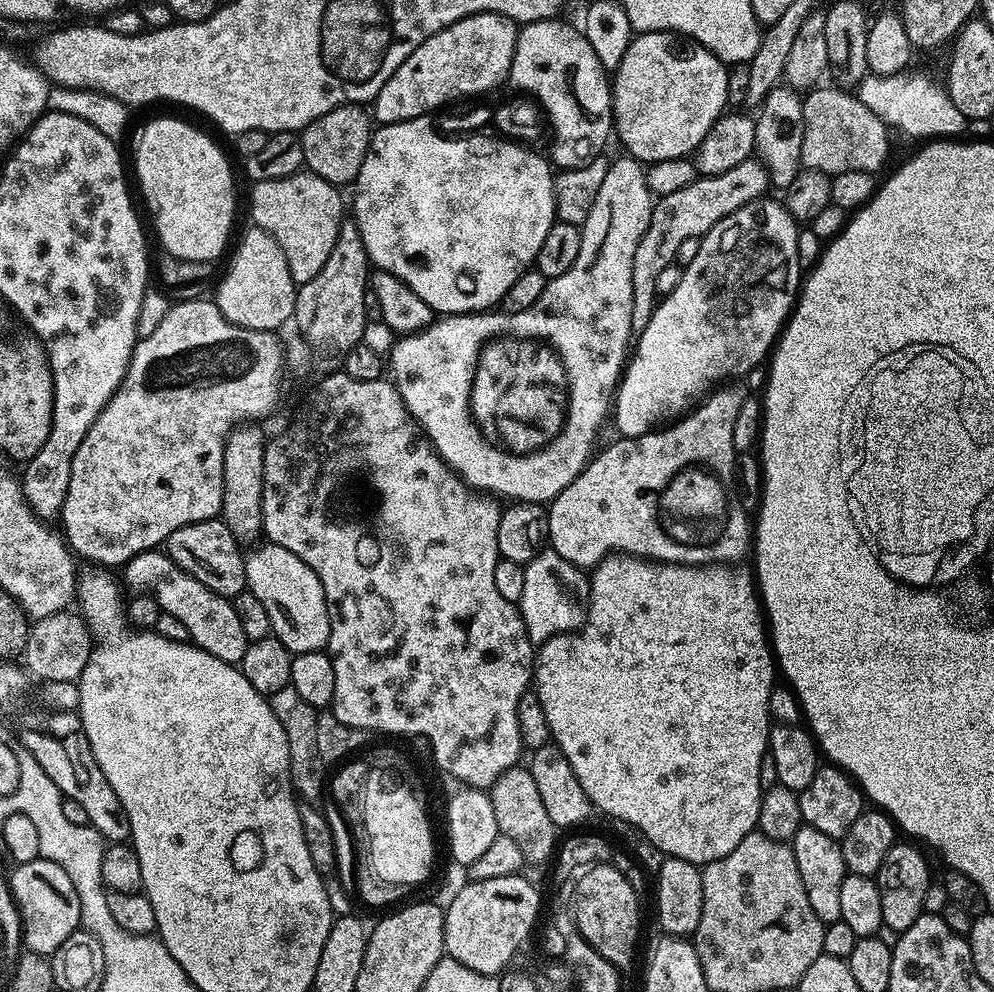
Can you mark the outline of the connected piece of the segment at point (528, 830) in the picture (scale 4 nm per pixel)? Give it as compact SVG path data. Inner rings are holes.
M516 765L503 772L490 789L491 805L494 806L494 818L498 822L501 835L511 838L522 851L527 865L540 864L550 854L555 853L558 844L558 830L547 815L546 806L539 797L538 786L527 767Z

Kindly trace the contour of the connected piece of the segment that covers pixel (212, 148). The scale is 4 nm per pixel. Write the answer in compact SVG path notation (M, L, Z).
M164 116L150 121L140 132L140 141L136 144L136 176L140 179L140 192L152 211L152 224L163 251L183 260L219 261L236 216L236 188L232 185L232 168L223 150L194 125Z

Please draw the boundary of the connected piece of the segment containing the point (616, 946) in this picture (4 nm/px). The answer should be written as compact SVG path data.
M608 862L589 868L575 883L577 931L593 950L619 970L630 967L636 956L636 943L640 940L640 899L624 874Z

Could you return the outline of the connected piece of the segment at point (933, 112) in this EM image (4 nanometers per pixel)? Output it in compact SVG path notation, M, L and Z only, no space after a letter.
M867 75L858 86L860 101L889 129L905 132L908 136L928 136L924 138L956 138L966 127L962 110L950 102L947 91L938 88L926 76L916 76L912 84L896 84L896 76Z

